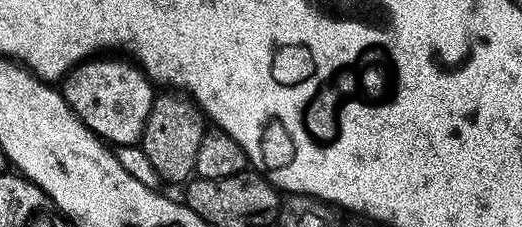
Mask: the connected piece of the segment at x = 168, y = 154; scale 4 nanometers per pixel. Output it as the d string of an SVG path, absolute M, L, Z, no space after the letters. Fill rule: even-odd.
M167 90L156 95L153 106L149 110L149 118L145 122L141 147L149 154L149 162L153 162L153 170L157 170L160 181L182 185L192 179L197 149L201 146L201 138L205 131L205 117L198 104L183 94Z

